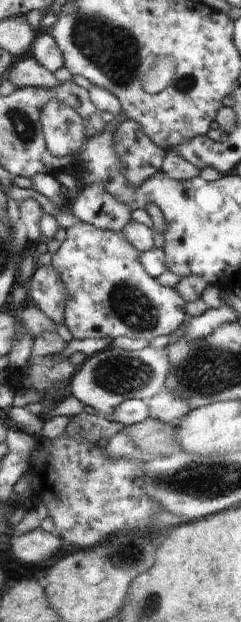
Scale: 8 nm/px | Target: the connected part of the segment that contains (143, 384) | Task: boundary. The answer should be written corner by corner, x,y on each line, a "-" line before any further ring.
107,347
88,357
69,385
69,392
79,402
89,406
98,414
113,413
127,399
153,398
163,390
165,380
172,370
171,360
164,349
152,347
140,351
128,351
117,347

